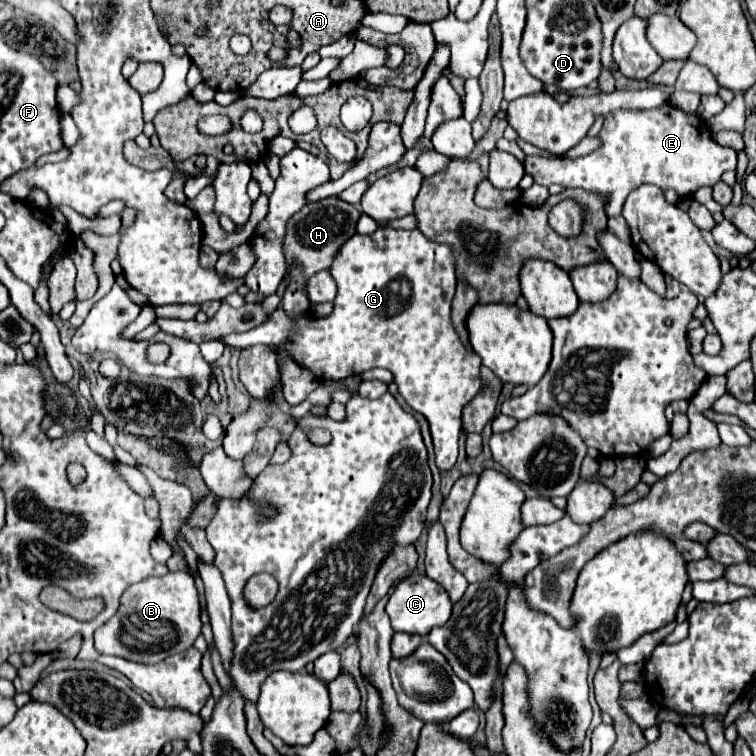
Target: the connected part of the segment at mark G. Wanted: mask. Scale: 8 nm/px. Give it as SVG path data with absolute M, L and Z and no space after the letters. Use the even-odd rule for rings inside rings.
M387 226L377 228L375 234L371 236L355 234L353 238L349 238L345 246L339 250L329 270L339 286L335 308L329 316L319 318L313 314L301 314L293 318L285 314L285 310L277 308L261 326L239 334L229 334L221 342L237 348L253 344L283 344L285 350L291 354L291 358L299 366L307 368L321 382L343 380L347 376L355 376L371 368L391 370L399 386L399 394L405 398L405 402L429 420L437 468L441 472L449 472L457 460L457 440L461 434L461 408L475 394L479 394L483 386L479 380L481 358L475 352L465 350L449 320L451 300L457 284L453 250L449 246L441 246L427 240L417 228L395 230Z

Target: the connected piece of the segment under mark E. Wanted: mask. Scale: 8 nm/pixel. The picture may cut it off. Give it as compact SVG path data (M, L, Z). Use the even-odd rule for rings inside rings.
M671 104L641 112L613 112L605 118L605 126L597 138L601 140L601 146L575 160L527 156L525 172L529 172L541 186L559 184L563 188L609 194L607 214L621 216L627 196L637 186L653 184L661 190L675 190L679 196L691 196L703 186L715 186L723 172L737 168L737 152L719 146L701 116L685 114Z

